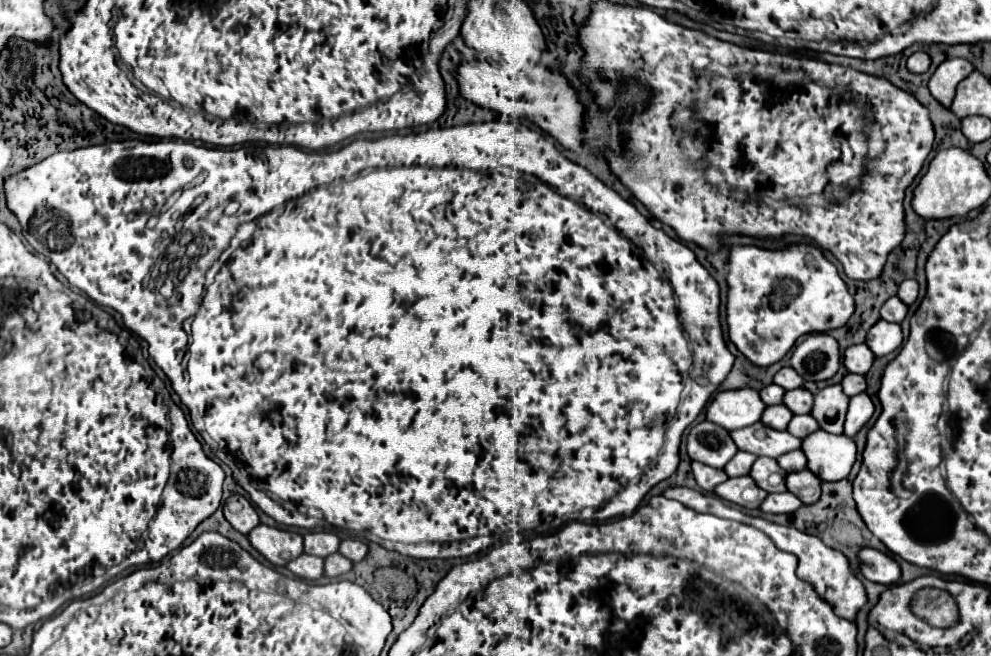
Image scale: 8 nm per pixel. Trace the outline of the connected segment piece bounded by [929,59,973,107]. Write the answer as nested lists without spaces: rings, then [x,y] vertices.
[[[947,59],[929,79],[929,91],[933,97],[945,107],[951,105],[955,97],[955,89],[961,79],[965,79],[973,71],[973,65],[967,59]]]

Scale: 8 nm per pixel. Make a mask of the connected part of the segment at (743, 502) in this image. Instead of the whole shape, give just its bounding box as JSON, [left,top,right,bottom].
[715,475,767,509]

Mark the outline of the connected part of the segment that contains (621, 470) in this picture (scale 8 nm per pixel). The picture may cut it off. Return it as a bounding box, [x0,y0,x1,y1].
[5,121,733,559]

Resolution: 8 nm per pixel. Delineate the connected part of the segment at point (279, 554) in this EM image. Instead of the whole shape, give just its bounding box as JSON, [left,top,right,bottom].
[247,525,303,565]

